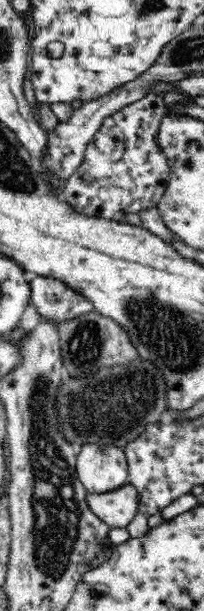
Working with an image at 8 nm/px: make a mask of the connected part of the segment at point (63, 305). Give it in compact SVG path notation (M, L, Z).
M36 276L29 282L31 301L42 318L54 319L58 327L70 318L93 311L93 304L67 284L51 276Z

